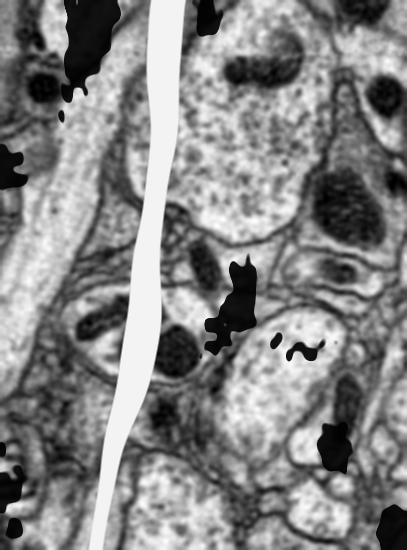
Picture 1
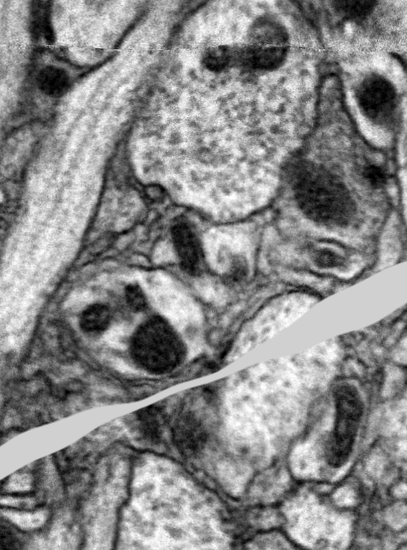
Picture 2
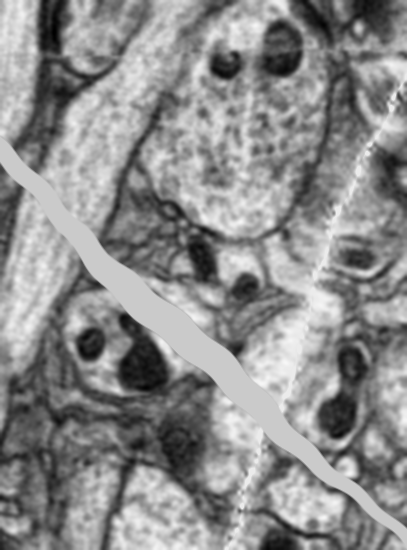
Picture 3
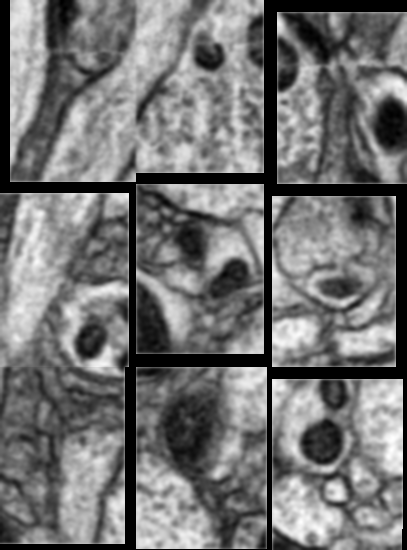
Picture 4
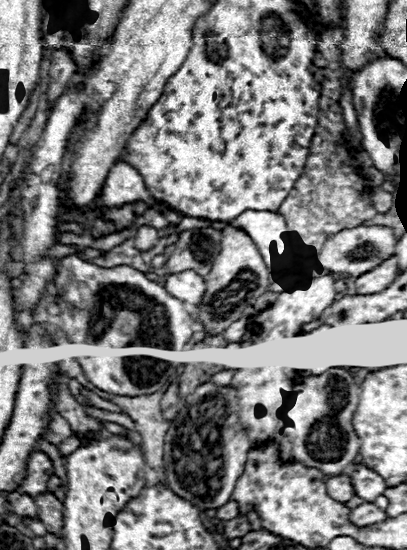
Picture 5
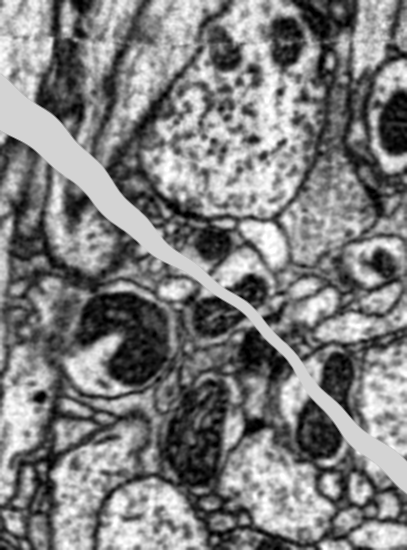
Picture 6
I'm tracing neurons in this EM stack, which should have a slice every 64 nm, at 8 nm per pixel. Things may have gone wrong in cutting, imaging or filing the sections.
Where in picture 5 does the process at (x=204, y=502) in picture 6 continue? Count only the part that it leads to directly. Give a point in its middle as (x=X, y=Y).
(x=230, y=511)

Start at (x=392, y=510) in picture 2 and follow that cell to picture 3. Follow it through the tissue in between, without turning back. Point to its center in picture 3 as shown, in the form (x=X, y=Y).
(x=392, y=492)

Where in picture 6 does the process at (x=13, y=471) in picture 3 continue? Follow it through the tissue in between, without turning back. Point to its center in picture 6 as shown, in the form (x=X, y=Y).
(x=29, y=482)

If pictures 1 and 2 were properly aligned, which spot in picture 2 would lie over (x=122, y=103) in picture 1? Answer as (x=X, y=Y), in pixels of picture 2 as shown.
(x=132, y=97)

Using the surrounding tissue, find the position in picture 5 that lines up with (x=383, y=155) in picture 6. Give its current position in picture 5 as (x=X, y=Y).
(x=373, y=153)

